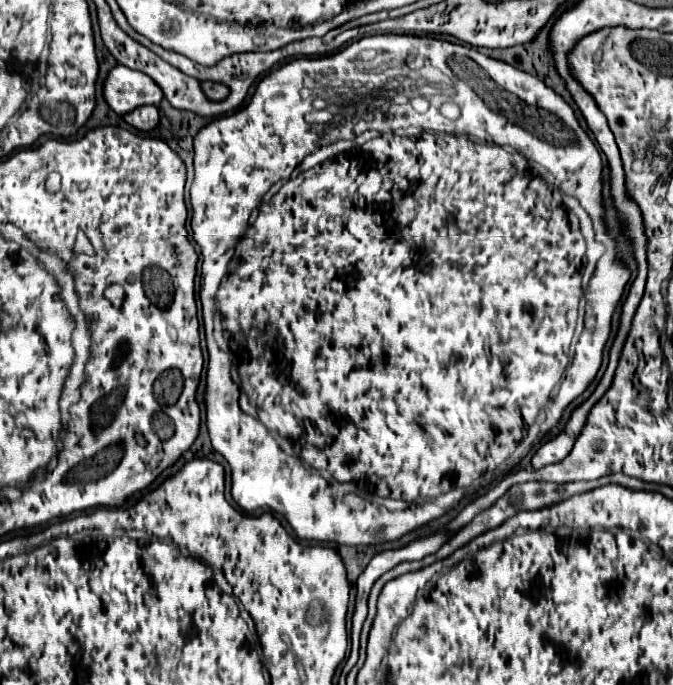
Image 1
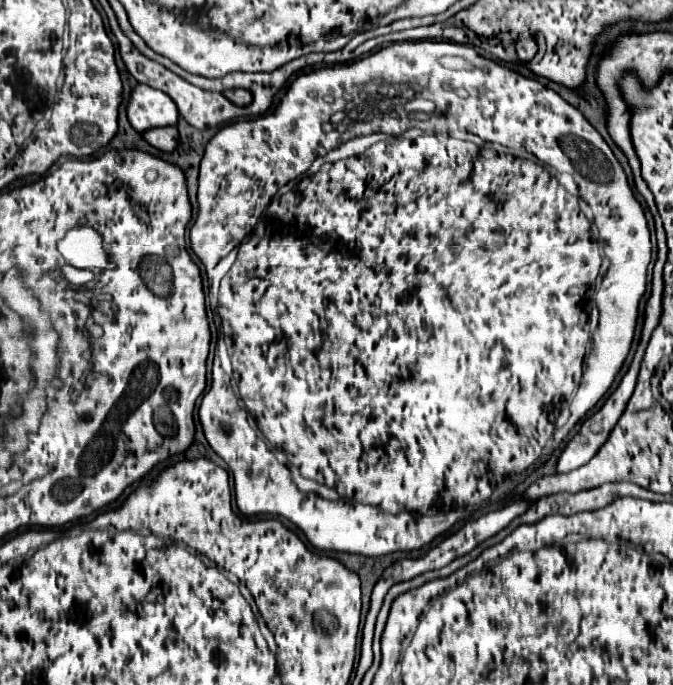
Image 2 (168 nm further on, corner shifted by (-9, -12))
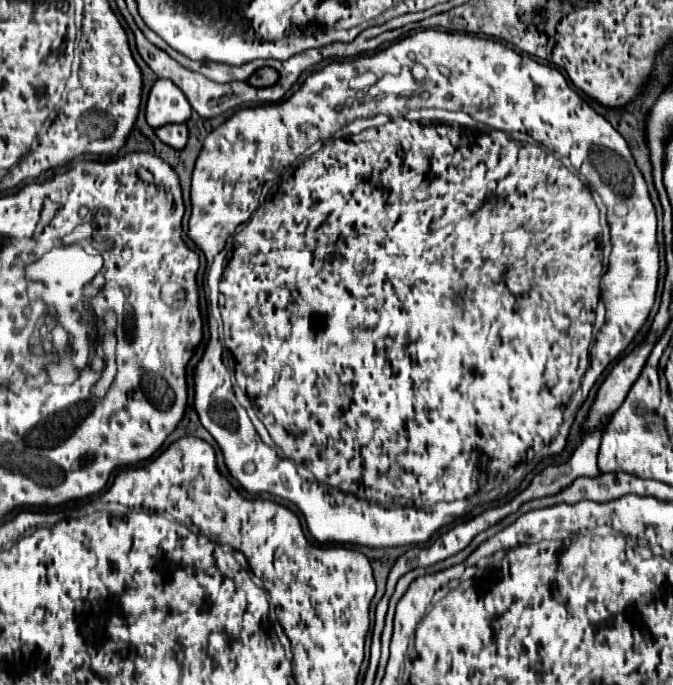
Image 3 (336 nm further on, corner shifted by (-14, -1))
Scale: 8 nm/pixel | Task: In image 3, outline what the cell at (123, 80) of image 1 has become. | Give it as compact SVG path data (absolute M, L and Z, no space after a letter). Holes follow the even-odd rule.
M159 79L147 101L147 123L157 129L169 123L185 123L191 117L191 105L183 91L167 79Z

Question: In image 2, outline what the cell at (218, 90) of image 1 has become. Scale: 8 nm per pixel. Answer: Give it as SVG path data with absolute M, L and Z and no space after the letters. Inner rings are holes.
M226 90L224 96L226 96L230 102L234 102L236 106L246 106L246 104L252 102L252 94L250 94L248 90Z

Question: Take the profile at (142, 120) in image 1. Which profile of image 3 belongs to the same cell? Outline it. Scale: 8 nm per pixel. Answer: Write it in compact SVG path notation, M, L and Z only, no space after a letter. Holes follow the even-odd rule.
M163 125L163 127L155 129L155 133L163 143L167 143L173 149L183 149L187 143L187 137L189 137L185 125Z

